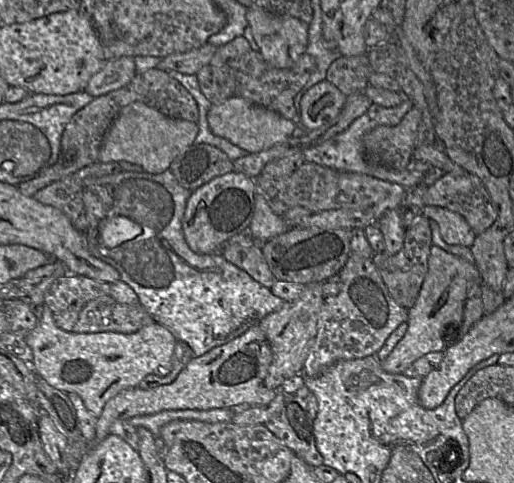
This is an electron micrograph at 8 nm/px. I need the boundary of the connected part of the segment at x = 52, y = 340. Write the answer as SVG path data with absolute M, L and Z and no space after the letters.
M45 303L42 316L36 327L27 335L26 342L33 351L31 366L36 374L62 392L78 394L86 408L98 417L109 399L124 390L138 387L148 374L168 374L172 369L172 356L177 339L167 327L158 322L144 326L134 333L65 331L55 324L54 313Z

